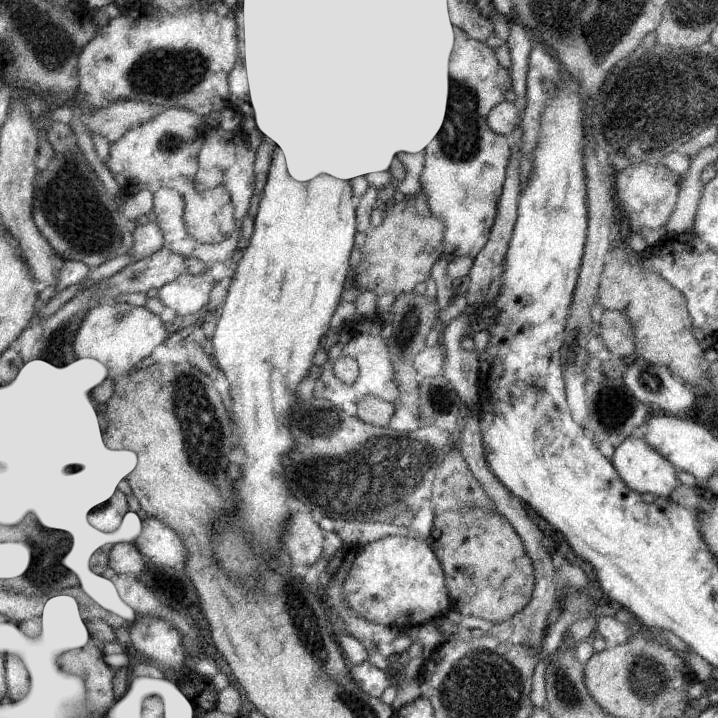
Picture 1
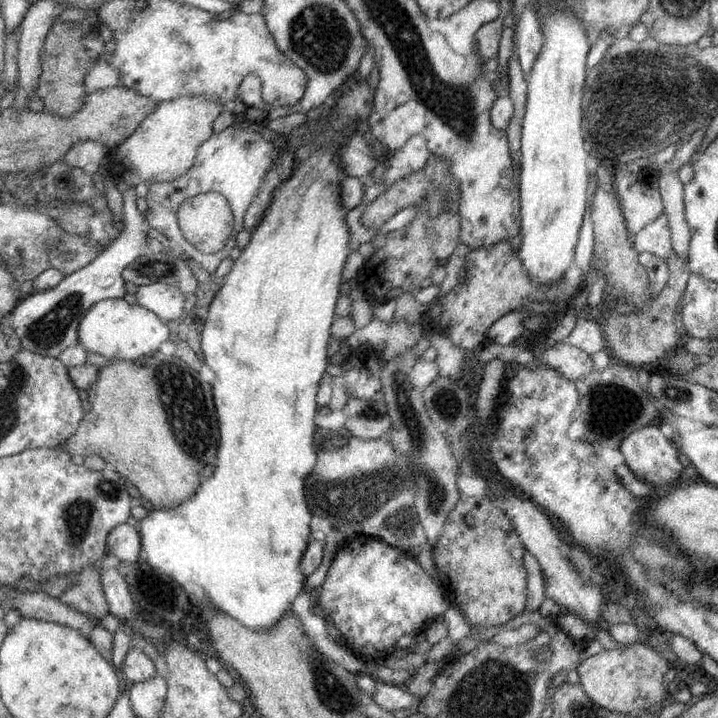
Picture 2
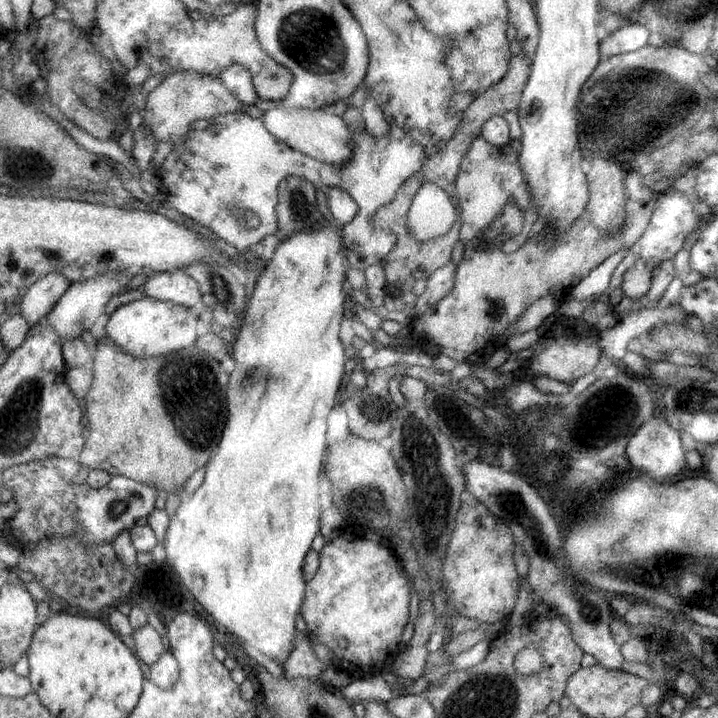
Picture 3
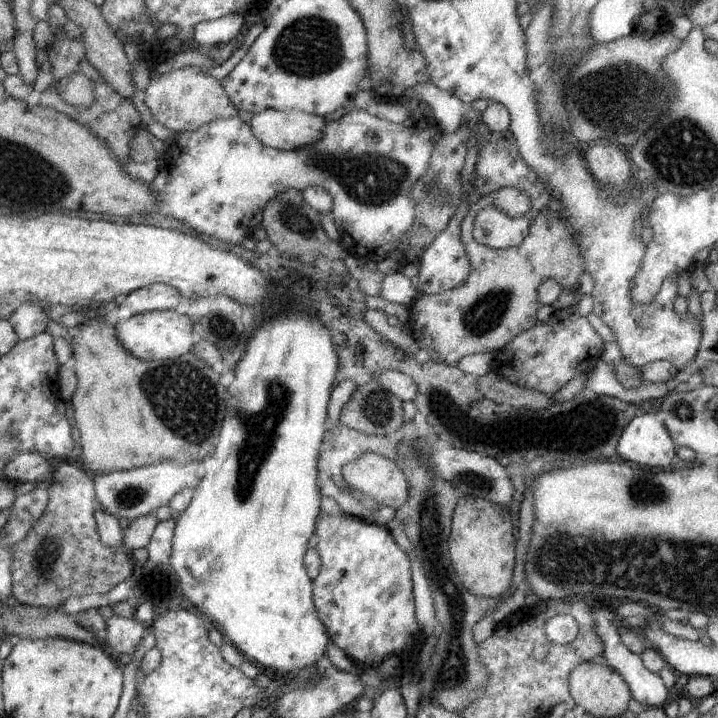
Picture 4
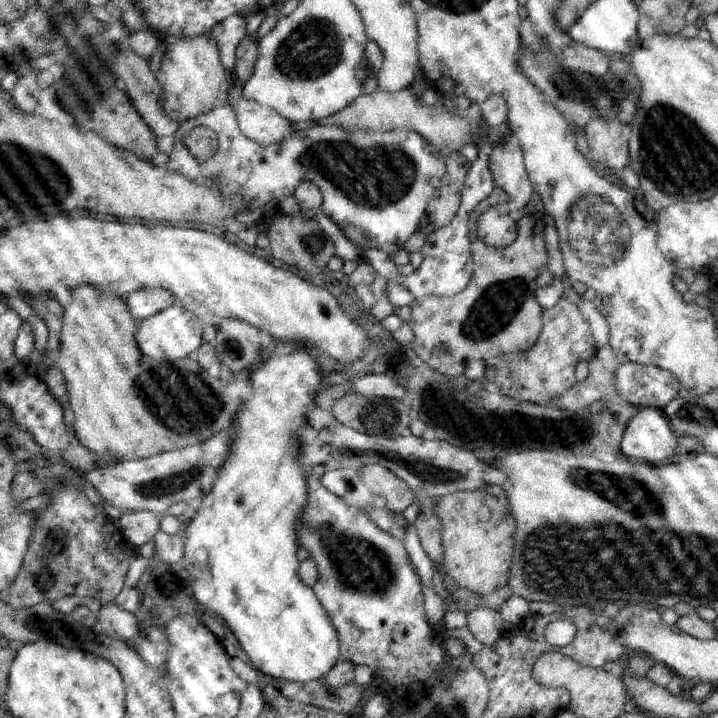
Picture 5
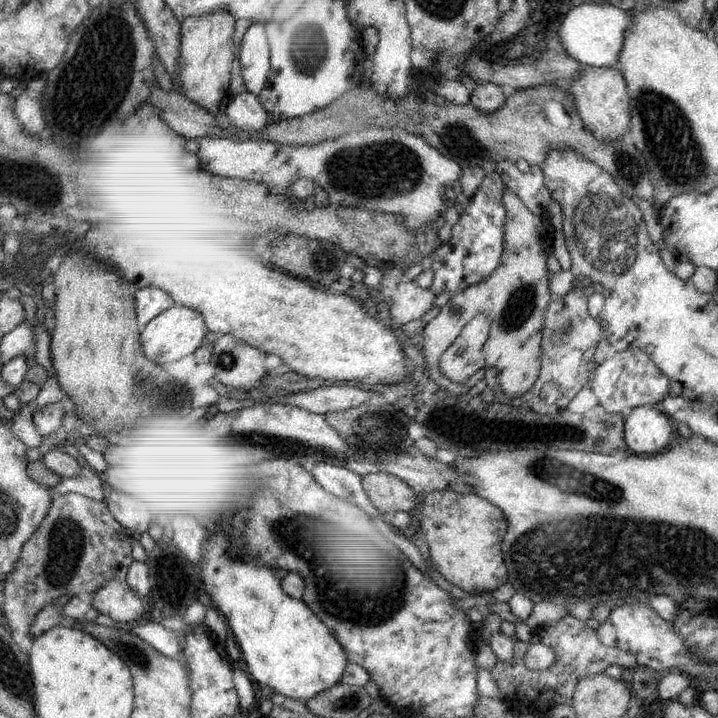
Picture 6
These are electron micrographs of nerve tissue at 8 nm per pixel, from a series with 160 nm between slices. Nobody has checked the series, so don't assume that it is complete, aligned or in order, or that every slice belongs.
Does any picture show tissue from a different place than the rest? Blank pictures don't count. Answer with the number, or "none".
none

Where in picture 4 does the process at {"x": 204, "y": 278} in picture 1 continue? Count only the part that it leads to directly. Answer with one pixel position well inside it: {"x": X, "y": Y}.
{"x": 157, "y": 297}

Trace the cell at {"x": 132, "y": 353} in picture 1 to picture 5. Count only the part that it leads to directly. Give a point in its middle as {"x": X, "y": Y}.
{"x": 172, "y": 335}

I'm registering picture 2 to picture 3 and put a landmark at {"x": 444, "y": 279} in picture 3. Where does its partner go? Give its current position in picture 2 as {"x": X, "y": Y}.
{"x": 453, "y": 264}

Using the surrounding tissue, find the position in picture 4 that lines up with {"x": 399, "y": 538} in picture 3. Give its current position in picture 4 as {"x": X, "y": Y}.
{"x": 401, "y": 528}

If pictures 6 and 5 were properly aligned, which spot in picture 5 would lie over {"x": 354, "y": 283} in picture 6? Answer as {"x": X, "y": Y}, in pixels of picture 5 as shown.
{"x": 341, "y": 276}

